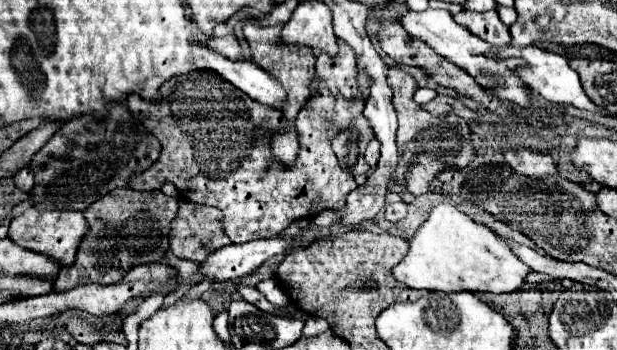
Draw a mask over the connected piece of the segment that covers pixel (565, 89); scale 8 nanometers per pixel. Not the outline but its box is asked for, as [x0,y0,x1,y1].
[495,45,601,111]

